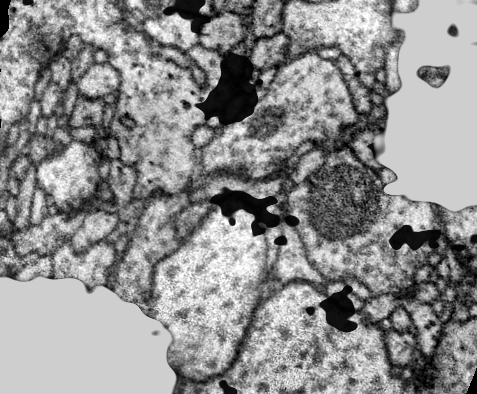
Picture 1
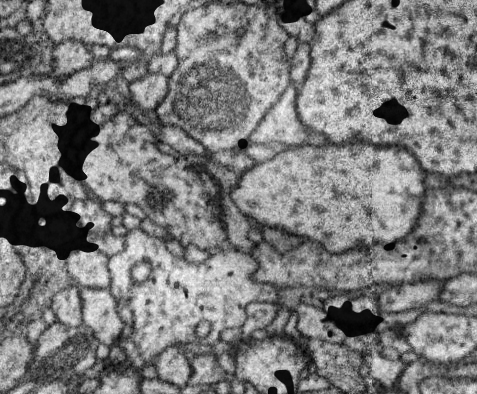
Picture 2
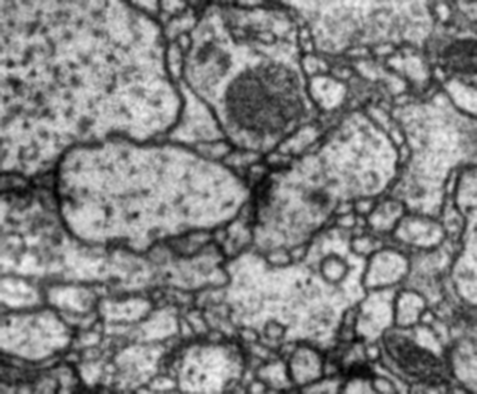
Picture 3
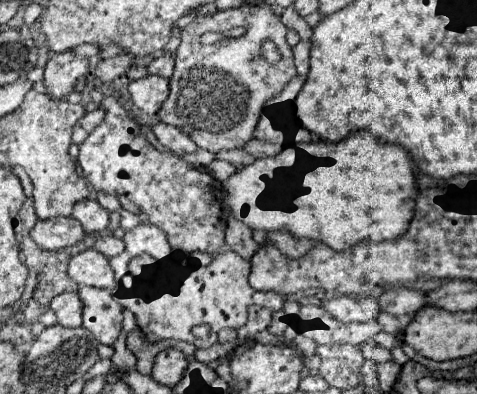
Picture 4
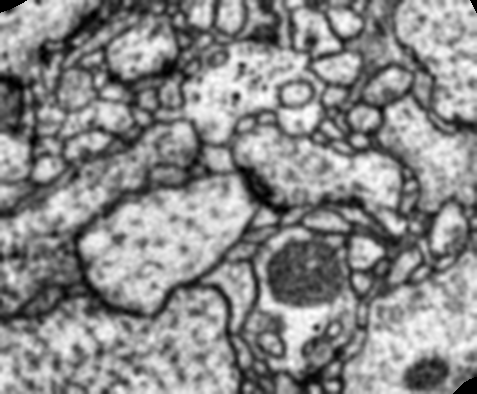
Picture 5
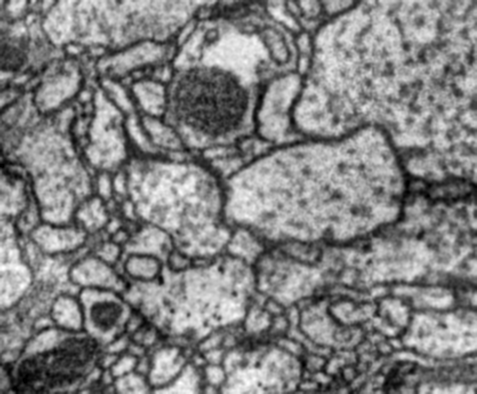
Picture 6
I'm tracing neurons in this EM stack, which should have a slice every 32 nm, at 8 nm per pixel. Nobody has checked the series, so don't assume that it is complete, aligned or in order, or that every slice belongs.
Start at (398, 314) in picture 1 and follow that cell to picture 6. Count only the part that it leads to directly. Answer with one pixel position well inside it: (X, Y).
(311, 7)

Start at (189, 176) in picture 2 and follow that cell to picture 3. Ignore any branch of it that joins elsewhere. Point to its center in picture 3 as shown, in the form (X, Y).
(357, 162)

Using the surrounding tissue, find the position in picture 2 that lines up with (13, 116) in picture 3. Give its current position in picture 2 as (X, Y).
(463, 116)

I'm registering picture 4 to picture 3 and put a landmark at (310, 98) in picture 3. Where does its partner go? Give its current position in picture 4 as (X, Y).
(166, 98)

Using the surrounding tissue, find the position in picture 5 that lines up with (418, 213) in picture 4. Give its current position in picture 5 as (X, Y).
(69, 259)

